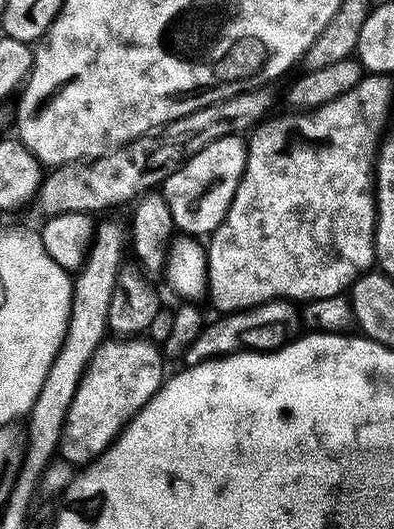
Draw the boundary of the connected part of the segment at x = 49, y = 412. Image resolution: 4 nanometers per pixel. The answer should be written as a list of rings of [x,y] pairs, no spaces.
[[[99,225],[96,239],[85,266],[79,271],[73,283],[73,300],[70,302],[69,327],[62,341],[60,352],[53,361],[52,368],[44,378],[44,384],[37,394],[33,407],[27,415],[26,445],[23,453],[22,467],[18,479],[22,488],[28,492],[30,480],[38,474],[40,468],[48,468],[44,458],[53,459],[62,442],[65,429],[66,414],[71,406],[79,380],[85,373],[85,367],[90,362],[96,348],[105,341],[108,324],[108,305],[111,303],[112,292],[117,285],[119,267],[122,266],[122,234],[114,226]]]

